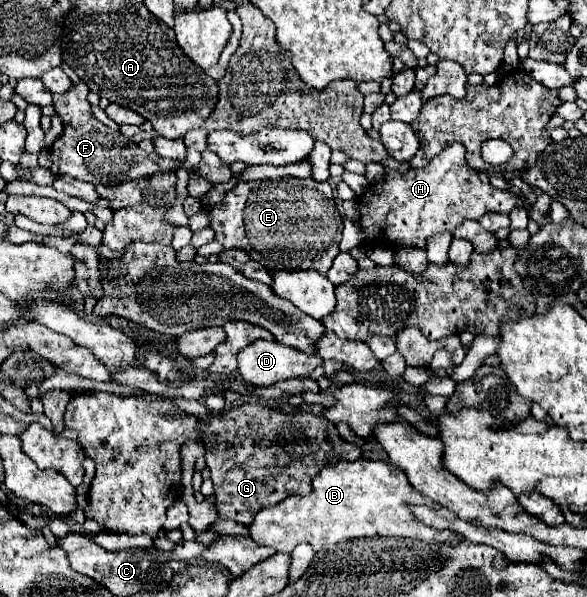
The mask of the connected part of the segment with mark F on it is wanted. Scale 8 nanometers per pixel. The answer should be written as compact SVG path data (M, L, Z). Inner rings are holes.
M86 83L72 85L66 93L54 95L54 109L64 121L62 137L52 143L52 173L54 175L66 173L70 177L88 181L92 185L118 185L128 179L150 177L156 173L176 171L178 167L182 167L182 163L176 163L172 159L162 159L156 153L146 155L128 137L96 121L90 113L90 103L86 97L88 97Z

